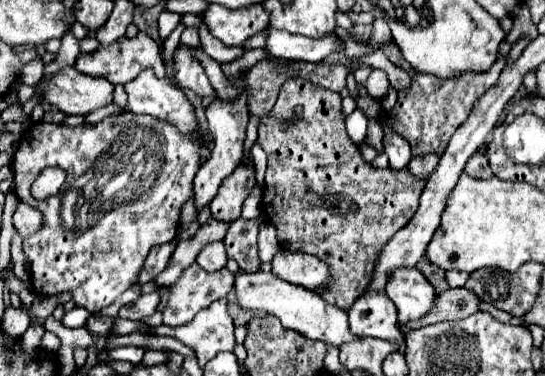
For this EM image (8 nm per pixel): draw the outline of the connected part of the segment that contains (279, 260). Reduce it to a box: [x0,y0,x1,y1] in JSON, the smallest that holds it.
[271,249,329,289]

